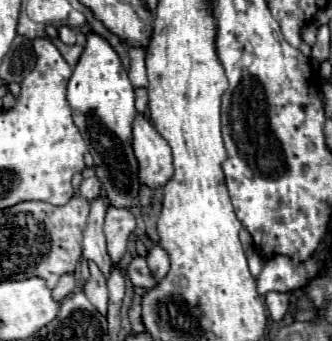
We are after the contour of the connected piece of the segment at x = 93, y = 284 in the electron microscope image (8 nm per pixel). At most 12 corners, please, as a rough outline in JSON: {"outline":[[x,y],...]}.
{"outline":[[93,261],[91,277],[85,283],[85,295],[107,313],[107,281]]}

